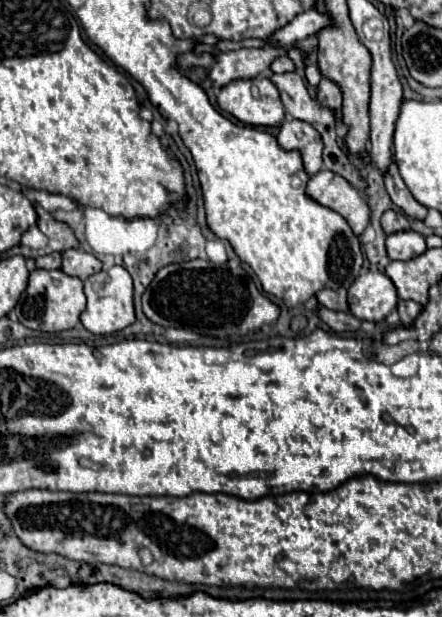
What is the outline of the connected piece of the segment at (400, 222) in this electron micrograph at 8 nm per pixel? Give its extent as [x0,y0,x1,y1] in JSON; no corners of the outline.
[381,211,409,233]

